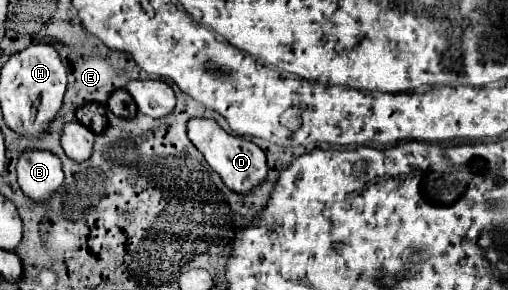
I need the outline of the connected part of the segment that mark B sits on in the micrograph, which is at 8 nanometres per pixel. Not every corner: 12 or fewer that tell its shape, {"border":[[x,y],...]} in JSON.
{"border":[[26,149],[16,163],[24,195],[44,203],[62,185],[52,151]]}

